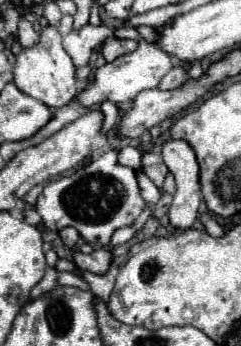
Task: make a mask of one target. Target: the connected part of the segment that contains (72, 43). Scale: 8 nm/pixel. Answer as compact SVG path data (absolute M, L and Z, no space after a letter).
M85 24L83 28L73 30L67 36L63 36L63 46L75 66L85 66L89 62L93 48L105 42L107 38L111 38L113 34L115 34L115 28Z

